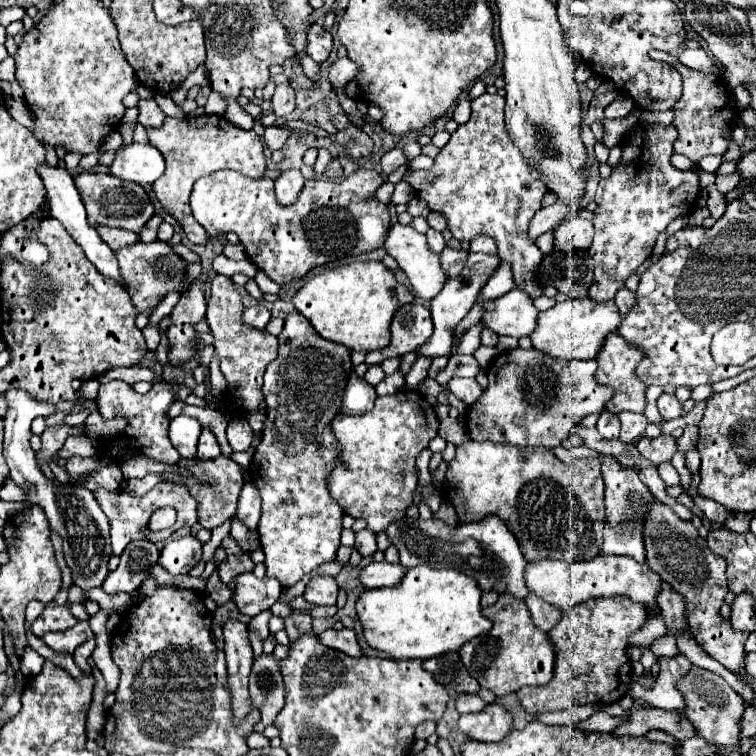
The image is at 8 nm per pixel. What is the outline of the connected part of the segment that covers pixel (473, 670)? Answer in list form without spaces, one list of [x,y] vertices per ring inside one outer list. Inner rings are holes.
[[[506,592],[500,594],[498,602],[484,610],[494,626],[488,634],[476,636],[466,642],[460,650],[460,658],[470,672],[472,678],[486,686],[496,696],[504,696],[516,692],[520,686],[542,686],[548,684],[554,670],[554,648],[546,632],[540,632],[530,618],[530,612],[524,600],[516,596],[508,596]]]

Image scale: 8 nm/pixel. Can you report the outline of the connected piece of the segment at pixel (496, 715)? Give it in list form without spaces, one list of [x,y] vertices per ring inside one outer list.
[[[488,704],[482,712],[462,714],[458,730],[470,740],[498,742],[512,730],[512,716],[498,704]]]

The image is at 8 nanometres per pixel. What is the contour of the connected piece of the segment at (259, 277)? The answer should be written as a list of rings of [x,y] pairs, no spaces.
[[[262,270],[256,272],[254,280],[256,280],[258,288],[260,288],[264,294],[278,294],[278,290],[280,290],[280,286],[278,286],[274,280],[270,280],[270,278],[266,276],[266,272],[262,272]]]

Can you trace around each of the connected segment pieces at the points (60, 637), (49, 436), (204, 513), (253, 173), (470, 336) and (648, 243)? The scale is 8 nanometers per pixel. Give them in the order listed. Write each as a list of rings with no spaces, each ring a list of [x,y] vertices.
[[[80,620],[74,628],[64,630],[64,632],[48,632],[42,636],[42,640],[48,644],[58,654],[74,654],[74,650],[84,644],[92,636],[90,624],[86,620]]]
[[[52,424],[52,426],[46,426],[44,434],[40,436],[42,440],[42,448],[36,452],[36,462],[38,466],[42,468],[50,456],[54,456],[66,442],[68,436],[76,434],[76,428],[74,426],[66,426],[66,424]]]
[[[218,456],[216,460],[198,460],[190,468],[190,472],[194,474],[194,478],[188,478],[188,480],[184,480],[184,476],[178,476],[178,474],[172,474],[172,472],[164,472],[164,474],[166,474],[168,482],[176,482],[176,484],[186,486],[190,490],[190,494],[198,500],[198,520],[200,520],[200,526],[212,530],[212,528],[224,524],[226,520],[230,520],[236,514],[238,496],[240,496],[240,490],[244,486],[240,466],[232,458]]]
[[[198,116],[198,118],[166,118],[162,128],[148,128],[148,140],[152,146],[156,146],[164,160],[166,160],[166,172],[160,180],[154,182],[154,194],[162,202],[162,206],[182,224],[186,236],[194,244],[206,244],[208,234],[204,228],[194,220],[188,198],[192,192],[192,186],[198,178],[222,170],[222,168],[234,168],[242,172],[244,176],[258,178],[264,176],[266,160],[262,154],[262,142],[256,136],[254,130],[242,130],[232,124],[224,116]]]
[[[478,322],[470,330],[466,330],[462,340],[460,340],[460,344],[452,352],[456,352],[456,354],[474,354],[478,350],[478,346],[480,346],[480,332],[482,332],[482,328],[484,328],[484,322]]]
[[[636,124],[622,138],[622,160],[608,178],[602,178],[596,190],[594,210],[594,242],[590,244],[590,256],[594,258],[594,284],[588,290],[596,302],[612,300],[624,286],[624,280],[636,272],[636,268],[652,254],[656,238],[664,228],[680,218],[690,216],[696,210],[700,196],[700,170],[672,168],[670,158],[678,131],[670,124]]]

